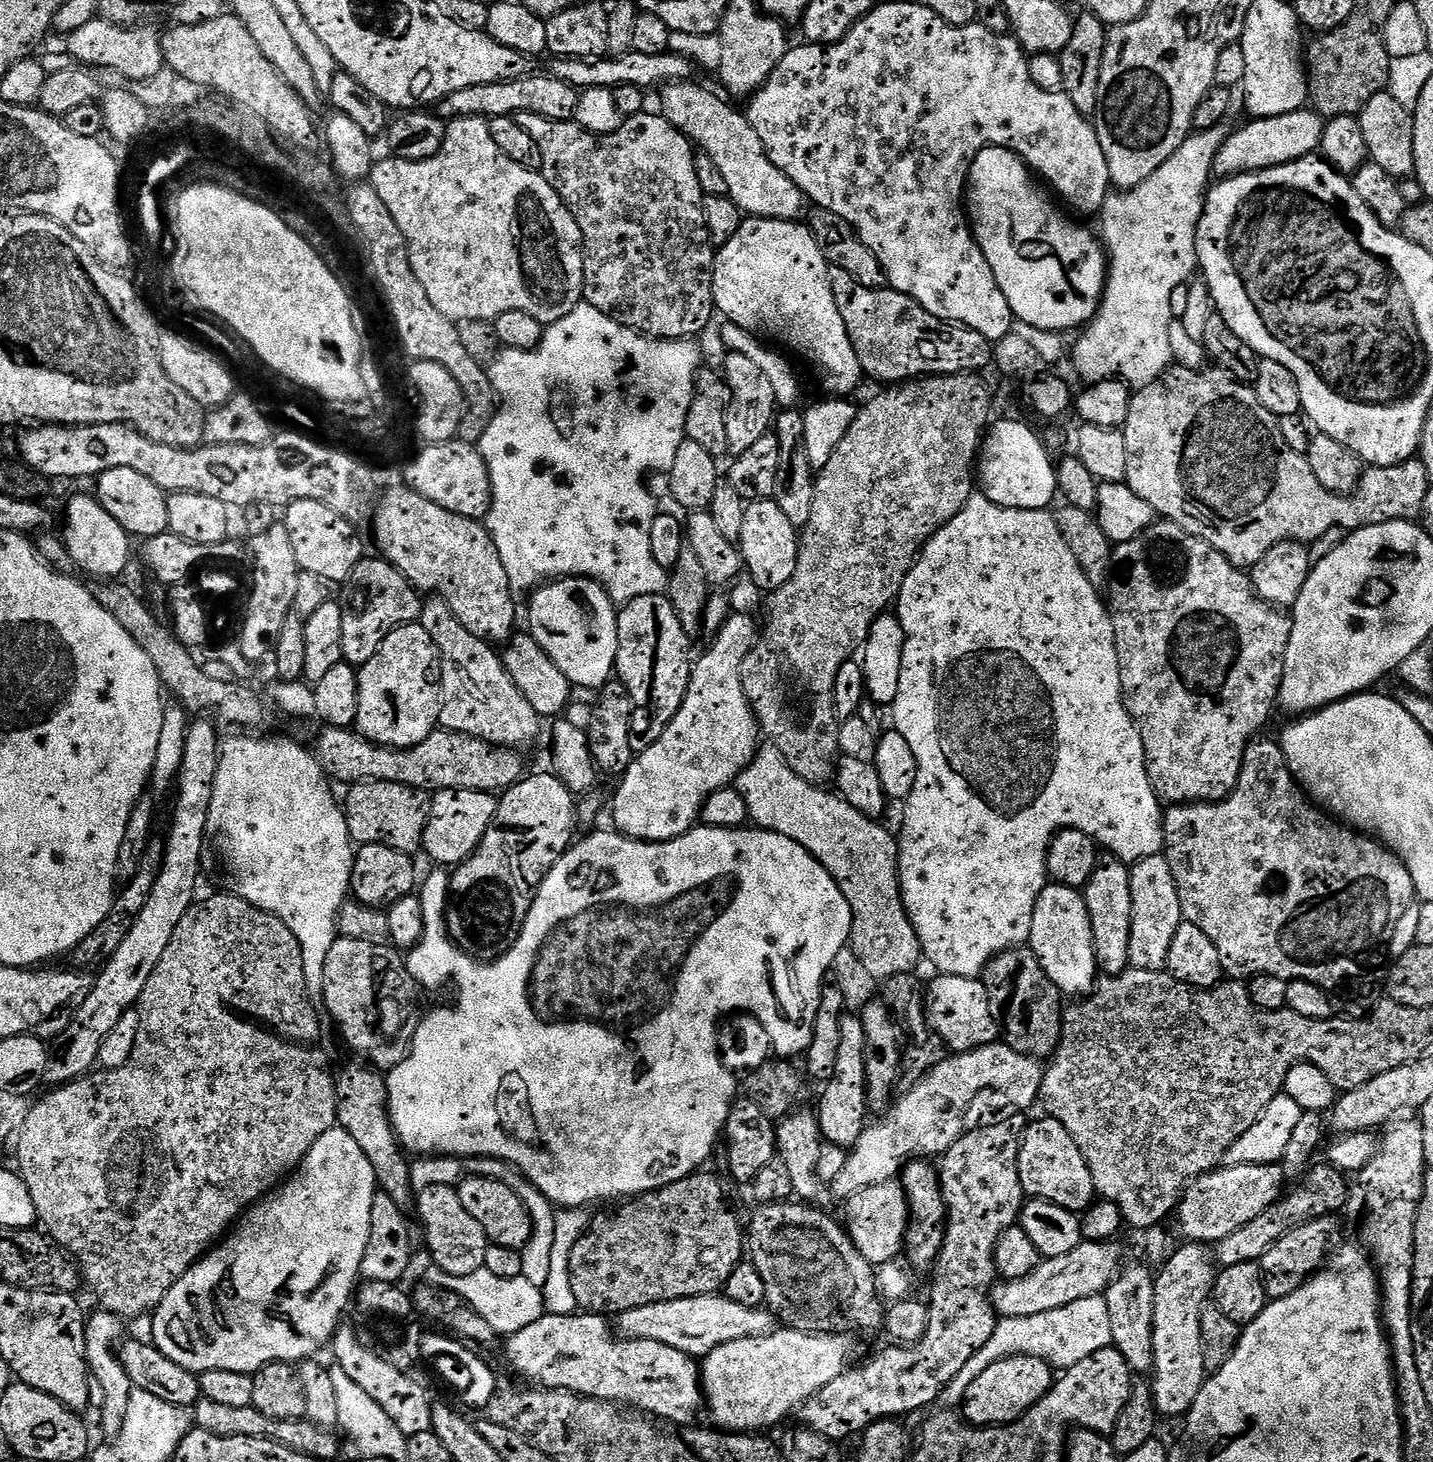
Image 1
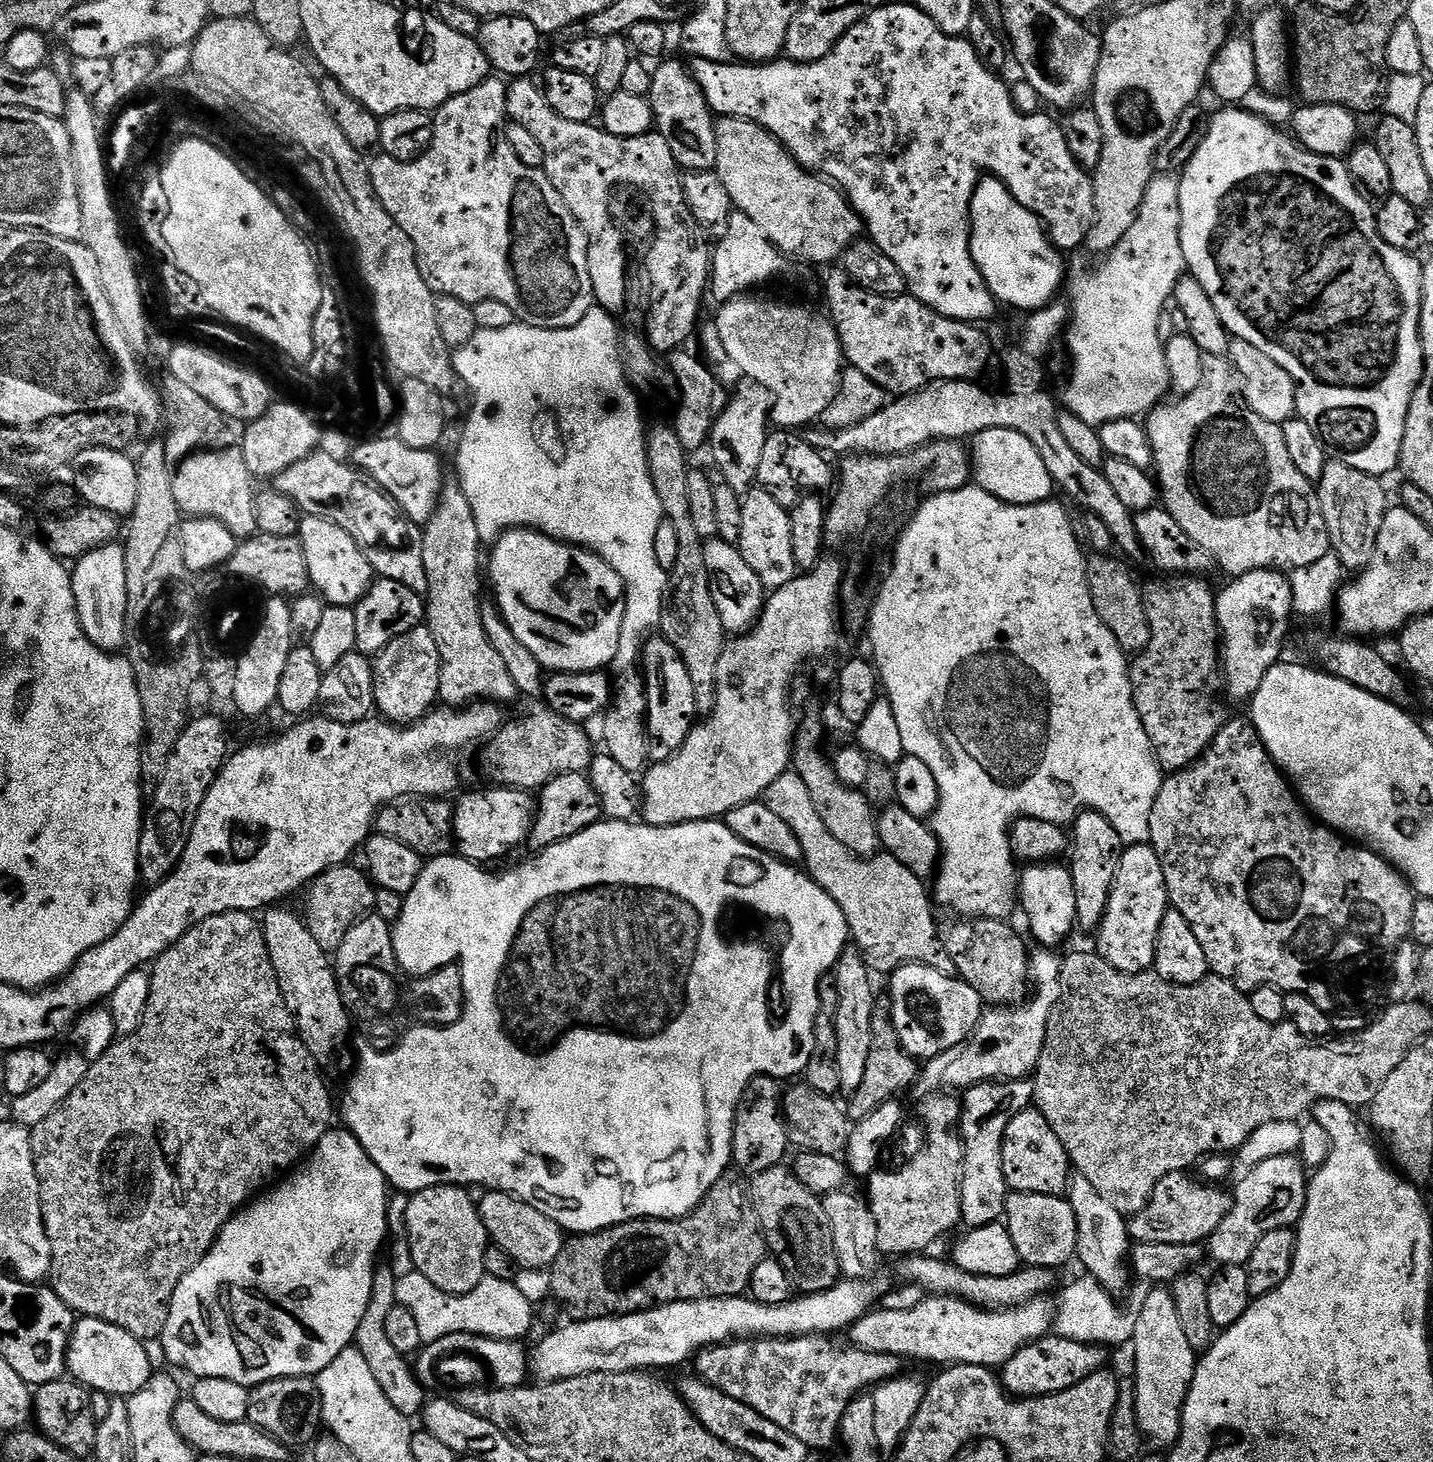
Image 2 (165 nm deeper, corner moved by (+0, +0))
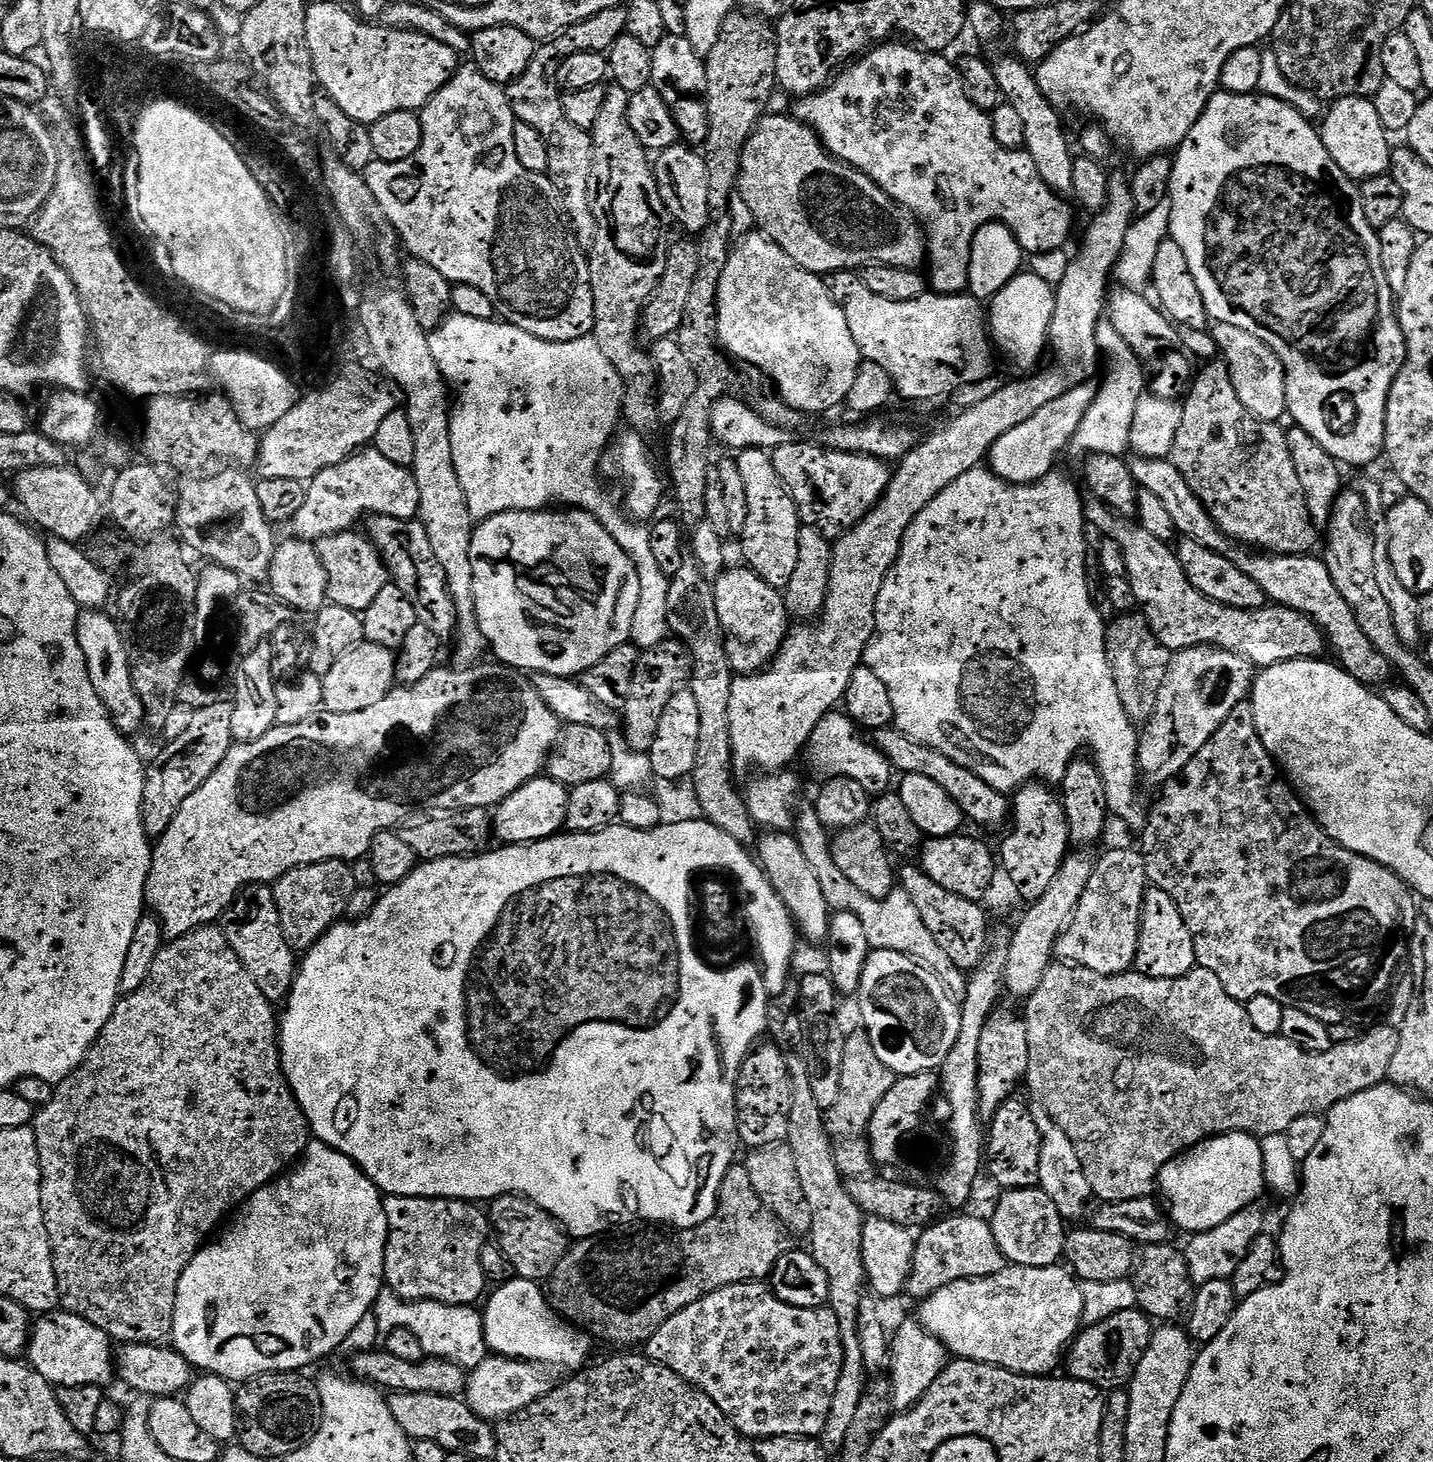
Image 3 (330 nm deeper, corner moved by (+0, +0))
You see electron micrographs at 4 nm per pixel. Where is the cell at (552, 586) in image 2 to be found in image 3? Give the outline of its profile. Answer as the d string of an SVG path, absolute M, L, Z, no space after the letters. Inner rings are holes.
M579 508L538 512L503 512L488 520L481 520L475 525L472 534L470 567L474 569L474 602L480 629L488 640L491 655L496 655L493 657L507 667L523 670L528 674L545 672L548 675L576 678L586 669L593 668L619 644L629 643L634 626L634 614L638 610L640 601L640 575L636 564L626 554L626 550L622 550L622 546L618 546L618 542L610 538L610 530L606 530L606 526L602 526L602 522L595 520L588 512L581 512Z

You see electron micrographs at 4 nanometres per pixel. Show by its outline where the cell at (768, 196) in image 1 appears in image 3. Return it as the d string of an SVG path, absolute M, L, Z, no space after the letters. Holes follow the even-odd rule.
M765 114L757 121L741 151L738 190L750 208L755 227L808 272L851 272L873 264L916 270L925 263L926 232L920 221L893 202L866 174L830 156L815 130L791 114Z

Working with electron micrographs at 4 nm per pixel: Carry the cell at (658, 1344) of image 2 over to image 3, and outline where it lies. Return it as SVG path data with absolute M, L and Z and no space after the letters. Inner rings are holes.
M489 1354L477 1368L467 1373L466 1402L474 1410L474 1414L478 1414L483 1420L503 1422L552 1391L554 1379L552 1380L551 1374L553 1375L543 1364Z

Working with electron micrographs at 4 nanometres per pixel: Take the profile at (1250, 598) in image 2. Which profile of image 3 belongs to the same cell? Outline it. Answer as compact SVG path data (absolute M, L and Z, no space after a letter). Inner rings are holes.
M1188 647L1170 657L1154 718L1139 733L1140 774L1143 783L1163 786L1176 776L1214 738L1214 734L1230 718L1234 706L1249 699L1256 672L1248 659L1214 647Z

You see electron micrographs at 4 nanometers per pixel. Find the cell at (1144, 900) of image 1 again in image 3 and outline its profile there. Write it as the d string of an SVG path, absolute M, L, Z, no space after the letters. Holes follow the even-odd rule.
M1112 848L1104 857L1095 861L1095 868L1076 912L1067 928L1057 938L1055 959L1065 964L1074 964L1077 968L1094 970L1099 976L1120 976L1135 965L1140 937L1140 919L1144 895L1148 892L1150 881L1144 865L1144 857L1132 848Z

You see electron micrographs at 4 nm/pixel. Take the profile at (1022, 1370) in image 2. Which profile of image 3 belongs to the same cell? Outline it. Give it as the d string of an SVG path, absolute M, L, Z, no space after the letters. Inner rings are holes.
M1139 1307L1122 1310L1122 1314L1114 1314L1102 1322L1087 1325L1072 1341L1066 1353L1067 1375L1074 1380L1090 1382L1101 1390L1127 1388L1132 1383L1138 1362L1142 1362L1142 1354L1150 1346L1153 1331L1153 1321Z

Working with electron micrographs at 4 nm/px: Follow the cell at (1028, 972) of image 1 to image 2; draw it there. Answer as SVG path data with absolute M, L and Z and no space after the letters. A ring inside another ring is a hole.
M960 918L957 924L939 925L940 941L954 962L959 979L978 990L981 1001L988 1006L1019 1005L1029 995L1028 960L1030 948L1003 920Z

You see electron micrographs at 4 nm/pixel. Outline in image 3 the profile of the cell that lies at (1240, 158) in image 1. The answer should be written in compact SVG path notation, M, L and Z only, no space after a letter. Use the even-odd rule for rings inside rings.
M1355 96L1335 100L1329 108L1328 114L1326 112L1323 115L1324 122L1322 124L1321 121L1320 133L1323 145L1334 162L1355 180L1385 175L1390 170L1392 144L1388 142L1388 131L1383 126L1375 101L1369 97Z

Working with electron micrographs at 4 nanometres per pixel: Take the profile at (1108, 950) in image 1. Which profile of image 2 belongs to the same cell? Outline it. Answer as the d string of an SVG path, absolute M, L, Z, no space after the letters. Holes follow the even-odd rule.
M1085 810L1070 825L1070 871L1074 878L1076 922L1079 931L1095 933L1106 912L1110 890L1114 886L1114 874L1118 870L1122 845L1114 826L1095 810Z

